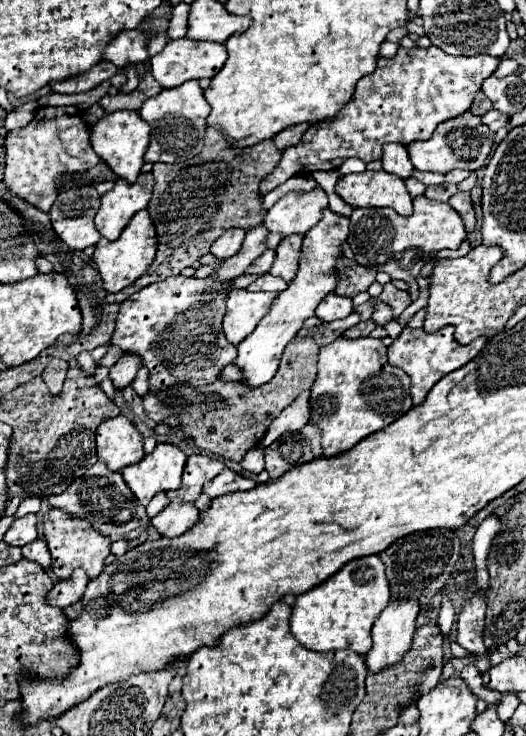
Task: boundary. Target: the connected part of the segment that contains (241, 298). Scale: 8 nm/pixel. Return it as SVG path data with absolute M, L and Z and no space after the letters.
M239 288L231 290L229 300L227 300L227 314L225 314L225 320L223 320L223 332L225 332L227 340L235 346L241 340L245 340L255 330L259 320L269 312L275 298L277 296L273 296L271 292L249 292L249 290L239 290Z

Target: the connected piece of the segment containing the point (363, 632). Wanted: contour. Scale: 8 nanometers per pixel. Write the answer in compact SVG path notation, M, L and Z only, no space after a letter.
M363 556L345 564L335 576L329 578L329 582L323 582L317 588L297 596L297 602L291 614L291 632L305 648L315 652L335 652L335 650L349 648L365 656L371 650L371 626L375 618L383 612L383 608L389 604L389 600L391 600L391 590L389 590L389 582L387 582L385 566L381 564L381 558Z

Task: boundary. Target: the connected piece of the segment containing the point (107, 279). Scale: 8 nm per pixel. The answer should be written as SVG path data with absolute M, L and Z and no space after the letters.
M141 210L133 216L133 220L127 224L123 236L115 242L109 242L105 238L99 240L99 244L95 246L95 254L93 260L101 272L103 278L103 288L107 292L121 292L123 288L131 286L141 274L145 274L145 270L149 268L149 264L153 262L157 254L157 232L155 232L155 224L149 216L147 210Z

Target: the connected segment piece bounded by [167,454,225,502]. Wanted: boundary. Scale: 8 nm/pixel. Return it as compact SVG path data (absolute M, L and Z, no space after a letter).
M191 454L185 464L183 472L183 484L175 492L167 492L169 498L183 498L187 502L193 502L207 480L213 480L221 470L225 468L223 460L211 458L209 454Z

